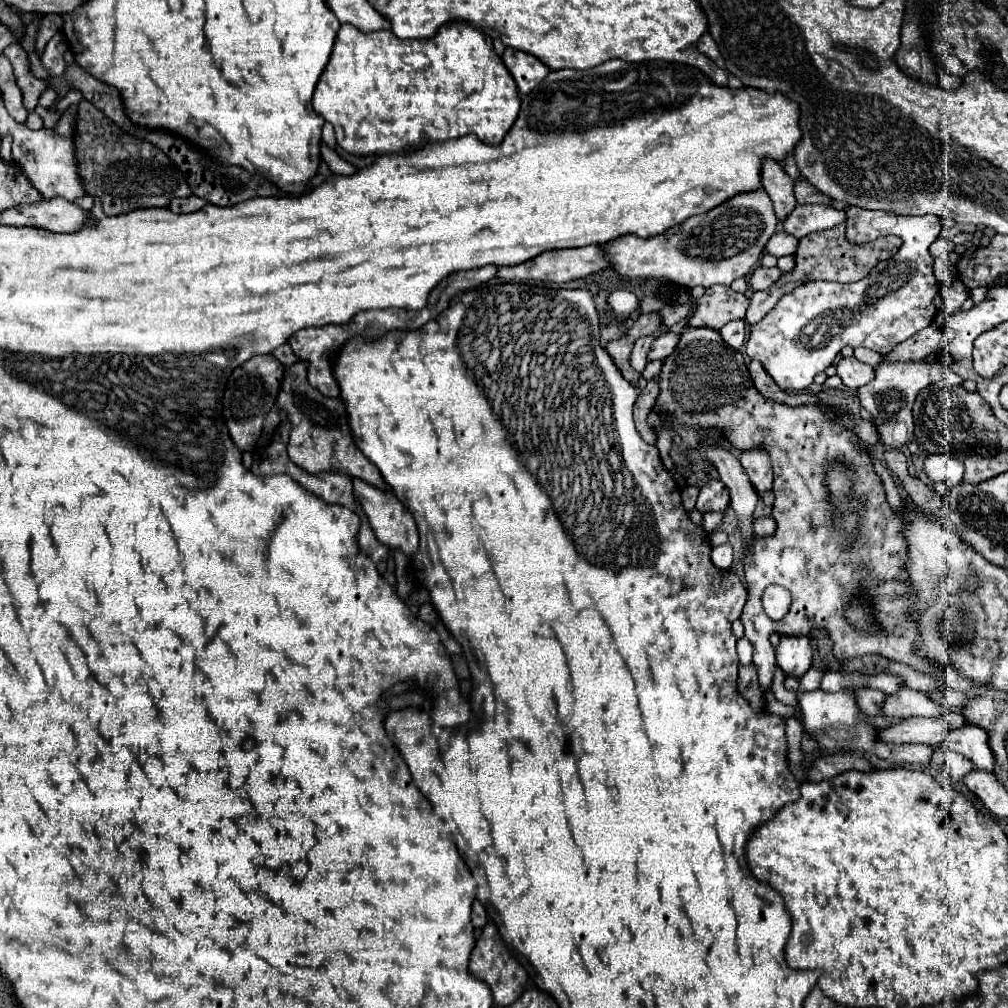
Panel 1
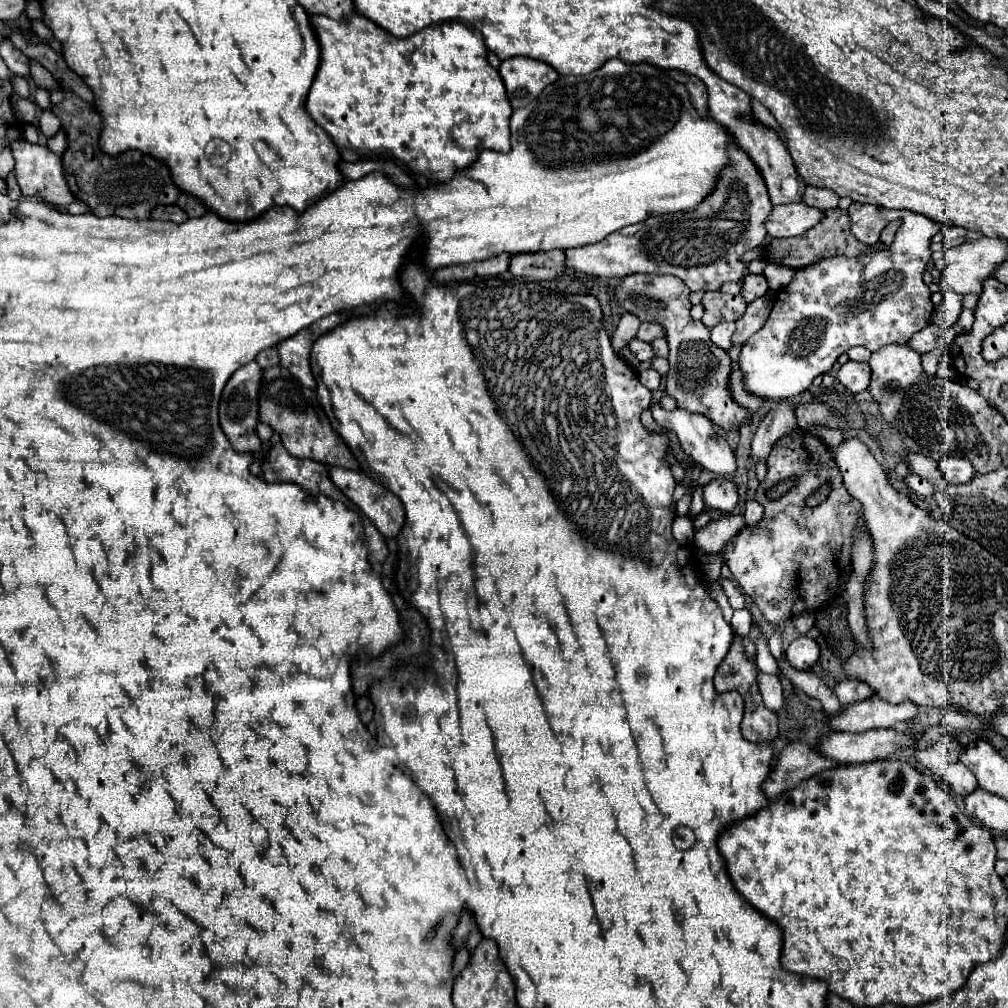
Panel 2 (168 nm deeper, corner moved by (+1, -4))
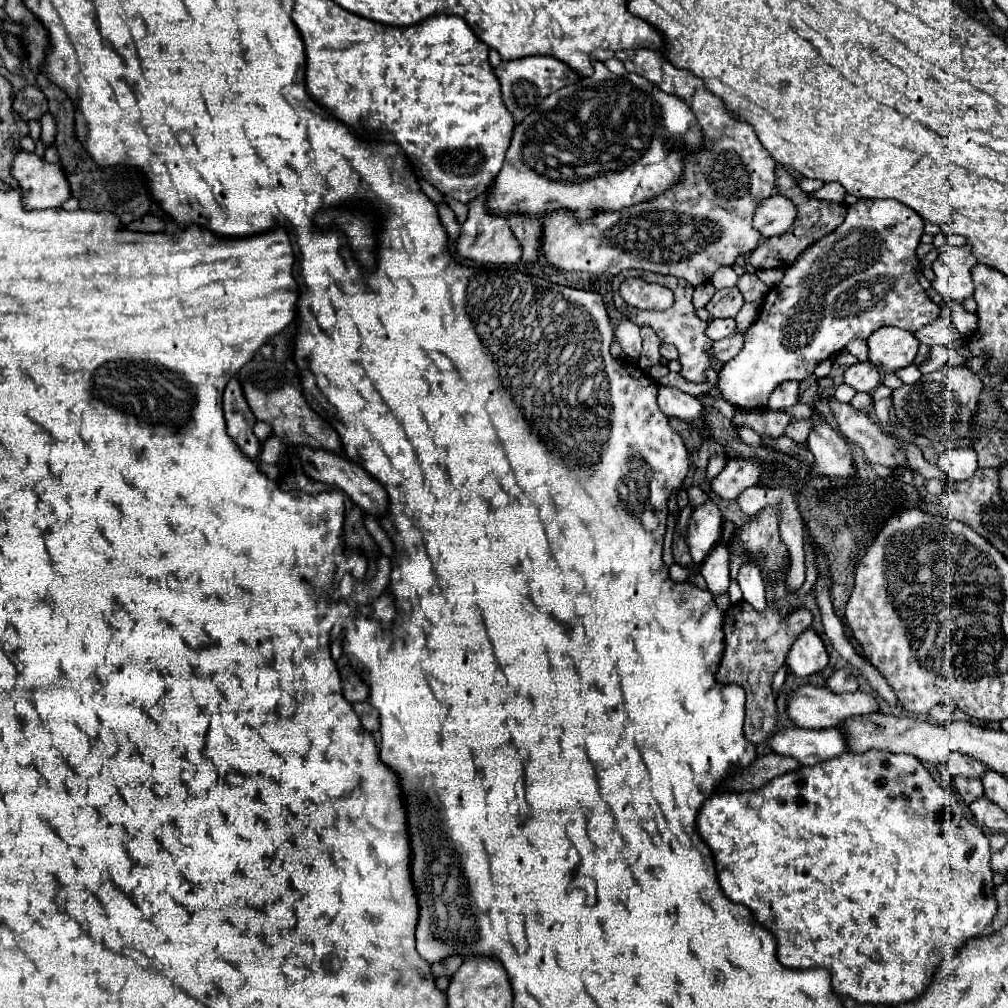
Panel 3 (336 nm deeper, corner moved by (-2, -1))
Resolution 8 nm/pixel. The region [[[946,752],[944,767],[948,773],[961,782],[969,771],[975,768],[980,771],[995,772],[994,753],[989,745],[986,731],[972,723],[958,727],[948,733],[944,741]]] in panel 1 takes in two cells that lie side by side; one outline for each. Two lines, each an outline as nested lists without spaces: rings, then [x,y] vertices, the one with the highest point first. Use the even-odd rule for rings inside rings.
[[[966,721],[965,725],[948,733],[944,747],[966,757],[980,771],[995,772],[994,753],[989,745],[988,734],[981,727]]]
[[[946,750],[943,755],[945,755],[945,769],[948,765],[948,773],[950,773],[952,777],[956,777],[956,779],[958,779],[958,782],[961,782],[969,771],[973,771],[975,769],[974,765],[969,759],[966,759],[966,757],[963,757],[955,751]]]

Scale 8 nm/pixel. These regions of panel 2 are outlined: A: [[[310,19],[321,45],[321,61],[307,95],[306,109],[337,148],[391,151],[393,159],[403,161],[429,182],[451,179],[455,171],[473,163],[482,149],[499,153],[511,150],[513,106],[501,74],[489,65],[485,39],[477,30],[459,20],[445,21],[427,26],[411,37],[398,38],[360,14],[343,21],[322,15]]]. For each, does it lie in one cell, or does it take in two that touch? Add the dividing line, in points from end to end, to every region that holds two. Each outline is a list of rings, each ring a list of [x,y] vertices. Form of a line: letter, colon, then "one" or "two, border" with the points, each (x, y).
A: one

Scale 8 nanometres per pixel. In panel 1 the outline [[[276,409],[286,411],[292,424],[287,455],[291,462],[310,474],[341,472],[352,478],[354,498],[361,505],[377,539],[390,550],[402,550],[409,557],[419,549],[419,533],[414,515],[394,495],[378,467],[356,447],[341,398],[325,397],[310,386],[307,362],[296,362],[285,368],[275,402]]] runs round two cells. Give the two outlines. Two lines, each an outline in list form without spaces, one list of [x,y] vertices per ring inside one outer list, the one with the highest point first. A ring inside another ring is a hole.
[[[296,362],[285,368],[275,402],[276,409],[286,411],[292,424],[287,455],[291,462],[310,474],[341,472],[350,478],[362,479],[379,490],[389,490],[378,467],[356,447],[348,424],[345,405],[341,398],[325,397],[310,386],[307,378],[307,362]]]
[[[352,478],[354,498],[361,505],[370,525],[377,536],[377,539],[390,550],[402,550],[409,557],[419,549],[419,533],[414,515],[410,510],[394,495],[391,490],[379,490],[362,481],[362,479]]]

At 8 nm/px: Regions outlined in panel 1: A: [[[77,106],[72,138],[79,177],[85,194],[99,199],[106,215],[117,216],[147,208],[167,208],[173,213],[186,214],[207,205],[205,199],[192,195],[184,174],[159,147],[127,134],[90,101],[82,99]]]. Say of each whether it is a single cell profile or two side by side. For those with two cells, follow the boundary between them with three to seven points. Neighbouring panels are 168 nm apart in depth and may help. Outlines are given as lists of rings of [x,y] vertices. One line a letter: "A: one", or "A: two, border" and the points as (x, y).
A: two, border (191, 195), (175, 197), (167, 204), (167, 207)

